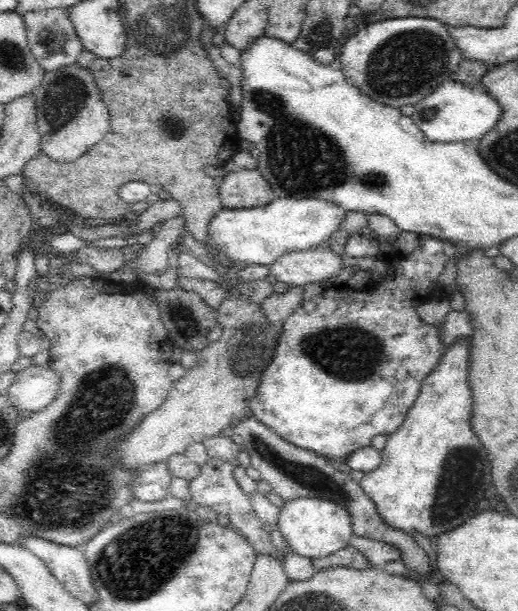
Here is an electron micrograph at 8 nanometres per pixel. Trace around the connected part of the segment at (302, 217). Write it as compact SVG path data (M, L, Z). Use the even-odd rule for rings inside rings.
M274 198L260 207L222 209L208 227L213 252L222 252L230 262L270 266L282 255L324 247L330 237L341 229L347 211L338 204L316 198Z

